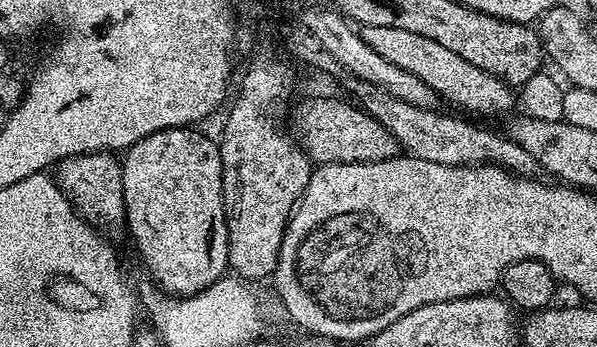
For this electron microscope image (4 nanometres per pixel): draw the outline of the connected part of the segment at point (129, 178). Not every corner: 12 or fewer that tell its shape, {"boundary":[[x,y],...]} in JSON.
{"boundary":[[192,126],[120,160],[125,223],[169,297],[229,267],[221,149]]}

